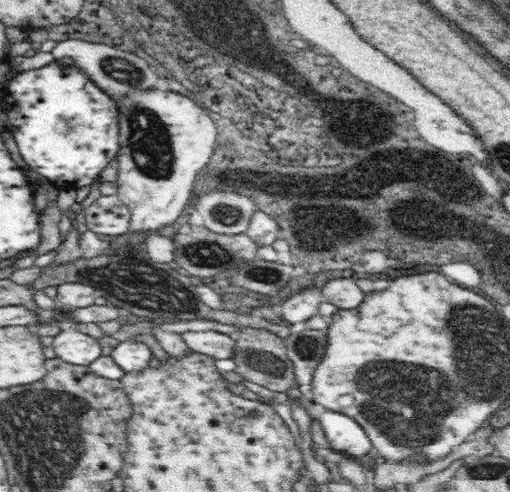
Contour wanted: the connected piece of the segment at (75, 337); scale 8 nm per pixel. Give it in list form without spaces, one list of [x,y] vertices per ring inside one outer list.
[[[52,312],[47,315],[48,320],[60,329],[53,338],[52,348],[61,360],[84,368],[102,355],[102,346],[97,339],[78,332],[76,324],[69,319],[57,317]]]

